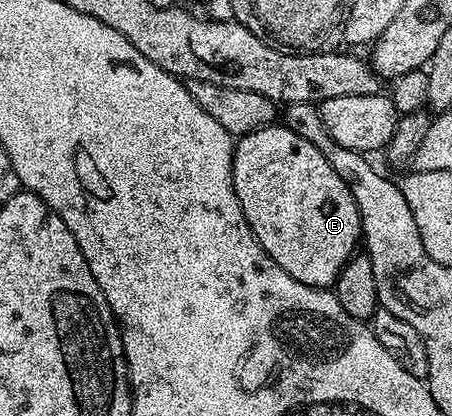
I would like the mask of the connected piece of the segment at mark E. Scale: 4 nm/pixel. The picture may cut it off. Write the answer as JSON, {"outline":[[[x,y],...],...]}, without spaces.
{"outline":[[[286,124],[262,126],[253,132],[242,135],[242,137],[235,142],[233,184],[237,192],[237,200],[241,204],[241,212],[245,212],[245,220],[249,224],[253,236],[261,244],[261,248],[265,248],[267,255],[269,255],[282,270],[289,272],[289,276],[293,276],[293,280],[301,280],[301,284],[309,284],[310,286],[318,286],[320,288],[334,287],[335,282],[339,278],[339,273],[347,267],[348,260],[356,253],[357,247],[355,247],[355,245],[360,245],[361,231],[359,228],[359,209],[351,195],[351,187],[348,186],[345,180],[341,180],[341,176],[337,176],[337,172],[333,172],[333,168],[329,164],[327,157],[313,144],[309,144],[309,140],[297,136],[297,132],[290,130]]]}

